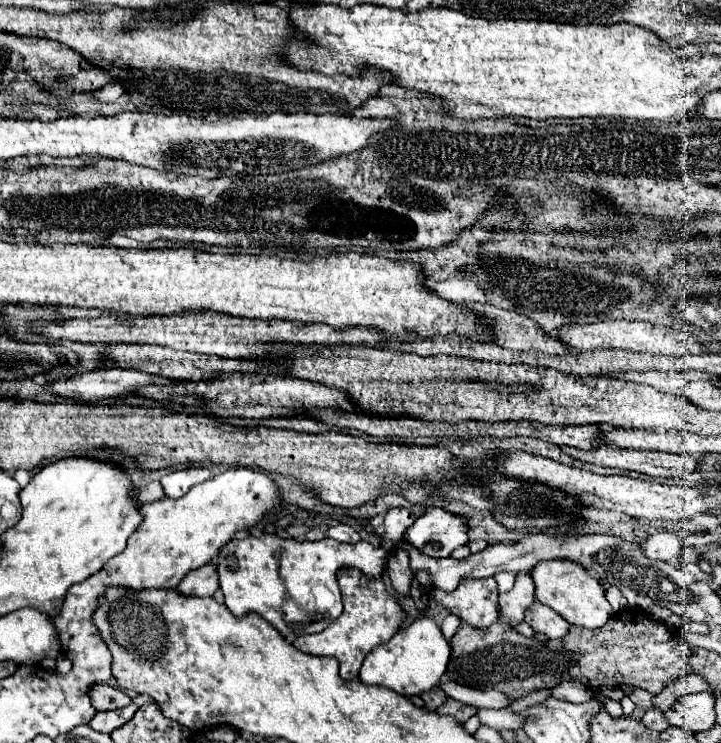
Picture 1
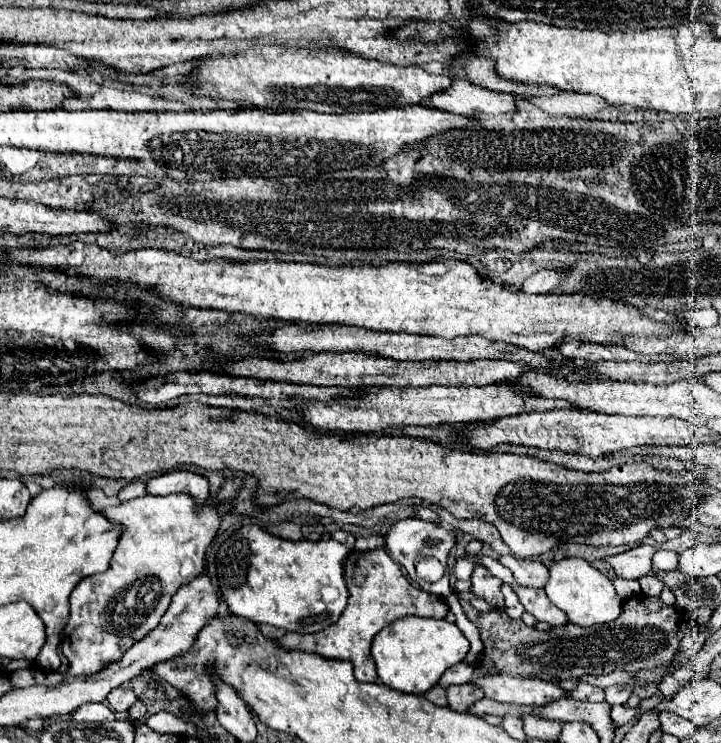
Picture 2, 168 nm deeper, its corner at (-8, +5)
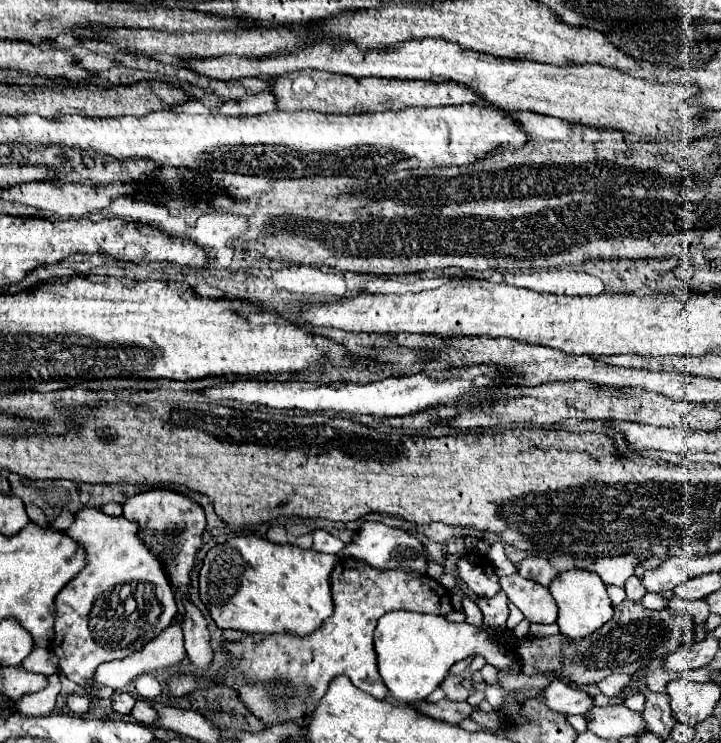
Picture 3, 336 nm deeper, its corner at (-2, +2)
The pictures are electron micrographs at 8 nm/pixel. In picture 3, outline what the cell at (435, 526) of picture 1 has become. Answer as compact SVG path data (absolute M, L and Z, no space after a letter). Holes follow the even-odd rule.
M364 522L360 526L360 530L356 530L356 538L350 540L338 556L346 556L346 558L356 558L372 568L380 568L380 570L388 570L388 568L396 568L396 570L414 570L418 574L426 574L426 552L424 546L408 532L386 526L382 522Z

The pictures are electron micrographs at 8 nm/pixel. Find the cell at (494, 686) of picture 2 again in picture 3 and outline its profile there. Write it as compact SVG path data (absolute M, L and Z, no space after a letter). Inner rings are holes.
M554 680L544 692L542 696L548 702L550 710L560 710L564 714L586 714L594 708L594 698L588 696L586 692L574 690L570 686L566 686L564 682Z

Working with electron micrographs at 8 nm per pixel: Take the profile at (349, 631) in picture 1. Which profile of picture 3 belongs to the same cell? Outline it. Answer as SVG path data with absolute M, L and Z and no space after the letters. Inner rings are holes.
M340 558L332 570L332 602L334 614L308 638L288 634L246 634L240 640L224 642L222 648L230 654L230 668L220 668L214 676L170 674L166 678L168 696L186 696L212 684L232 688L242 704L264 724L298 722L310 716L320 698L326 694L332 678L344 674L350 682L374 698L384 698L388 688L376 668L372 632L380 616L392 610L410 610L422 614L446 616L452 610L448 590L430 576L414 576L402 570L376 570L352 558Z

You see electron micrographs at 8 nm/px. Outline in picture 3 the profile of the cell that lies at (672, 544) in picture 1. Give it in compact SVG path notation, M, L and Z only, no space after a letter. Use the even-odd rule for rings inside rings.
M624 554L624 556L612 556L612 558L576 558L574 566L580 570L596 572L604 584L624 586L626 580L634 574L636 568L636 556Z

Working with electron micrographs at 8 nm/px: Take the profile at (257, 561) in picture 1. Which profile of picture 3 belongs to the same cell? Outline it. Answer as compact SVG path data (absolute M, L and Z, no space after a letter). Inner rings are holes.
M236 536L208 550L200 568L200 600L208 608L216 626L222 630L230 628L246 634L292 634L304 638L318 630L334 612L330 598L330 574L336 562L338 556L334 554L302 550L290 544L274 544L256 536Z

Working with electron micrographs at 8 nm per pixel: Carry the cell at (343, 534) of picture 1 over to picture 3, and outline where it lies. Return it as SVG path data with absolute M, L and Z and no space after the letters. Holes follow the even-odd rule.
M312 530L312 548L318 552L332 552L338 554L344 548L344 542L326 530Z

